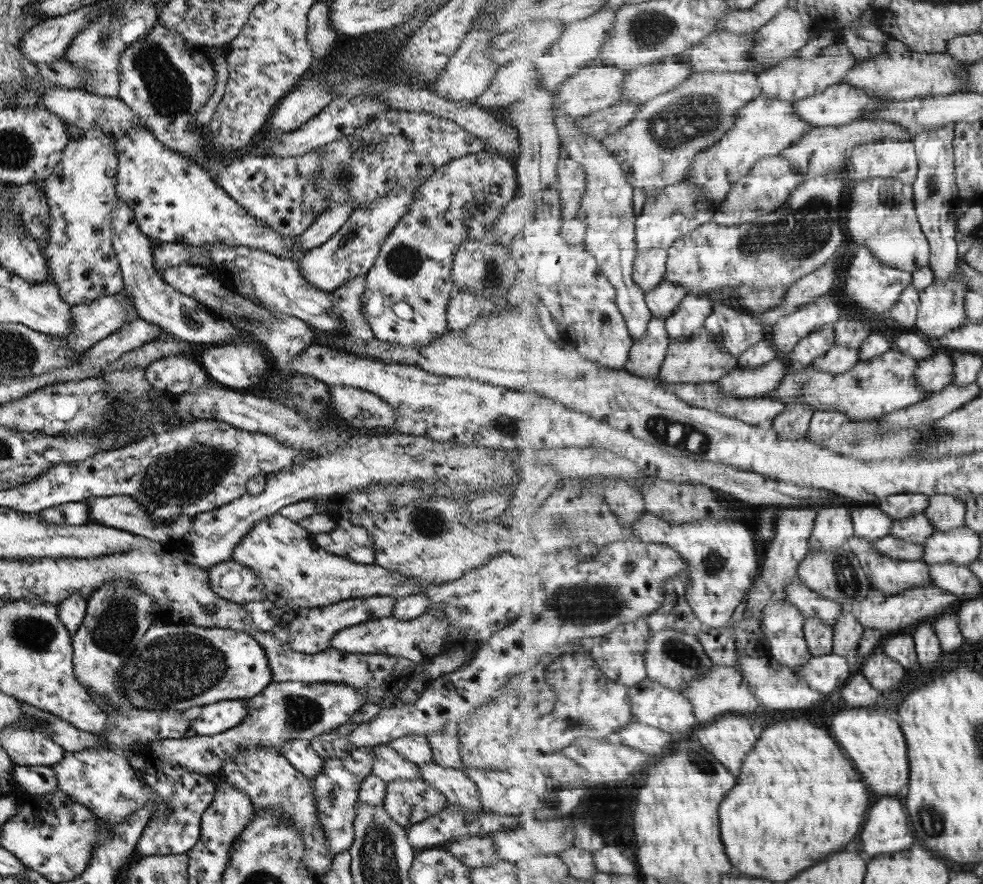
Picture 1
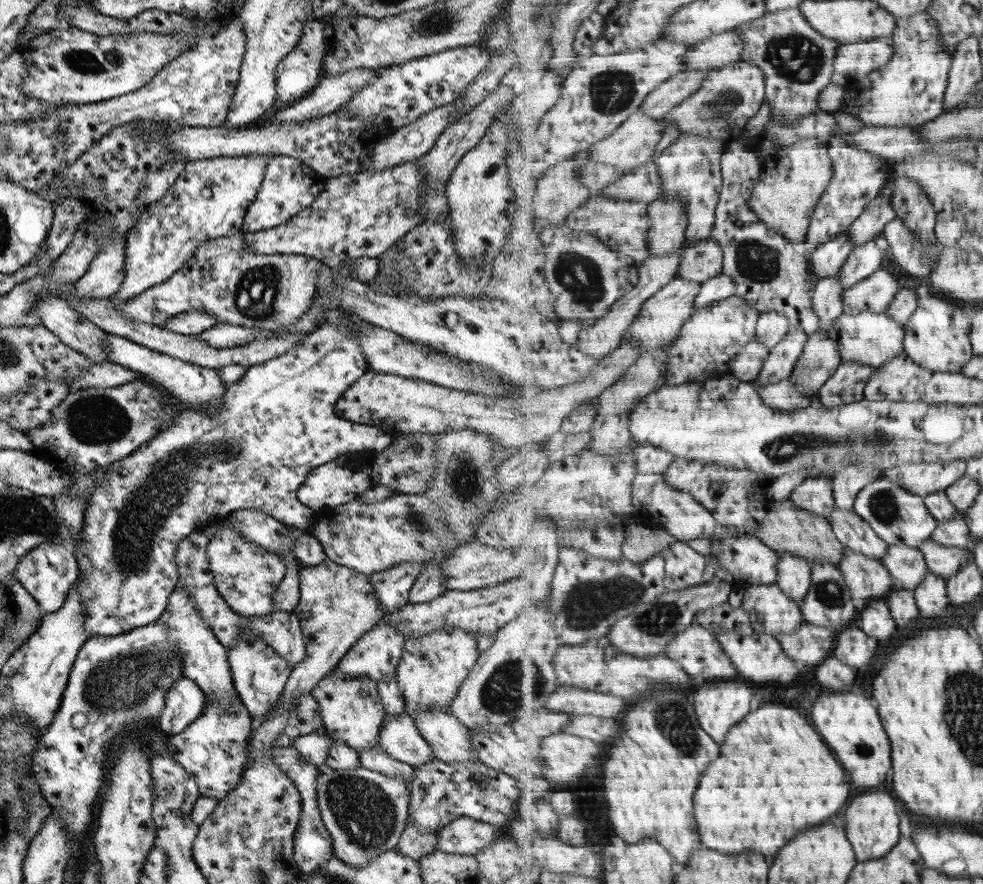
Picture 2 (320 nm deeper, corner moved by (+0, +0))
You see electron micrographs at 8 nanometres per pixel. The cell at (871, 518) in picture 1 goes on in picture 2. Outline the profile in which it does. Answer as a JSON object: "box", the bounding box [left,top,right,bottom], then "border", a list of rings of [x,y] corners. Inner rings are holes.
{"box":[854,476,939,548],"border":[[[881,476],[859,492],[854,510],[875,529],[875,532],[887,544],[895,546],[903,544],[919,548],[927,539],[932,538],[939,522],[927,509],[923,497],[911,494],[905,488],[897,485],[887,476]]]}

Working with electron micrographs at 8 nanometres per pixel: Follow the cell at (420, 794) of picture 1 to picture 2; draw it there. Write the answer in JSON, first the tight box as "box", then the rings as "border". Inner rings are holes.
{"box":[358,744,413,785],"border":[[[378,744],[372,747],[361,749],[358,752],[359,764],[363,768],[368,768],[378,773],[383,773],[389,776],[402,776],[407,785],[410,784],[412,779],[413,767],[405,764],[404,762],[395,760],[389,756]]]}

